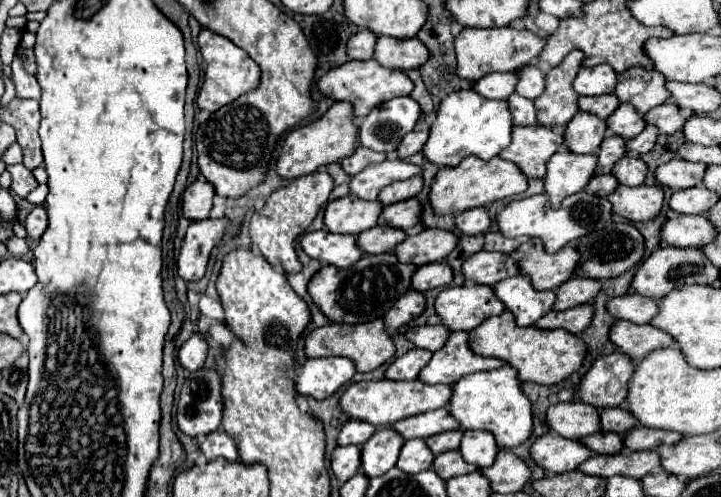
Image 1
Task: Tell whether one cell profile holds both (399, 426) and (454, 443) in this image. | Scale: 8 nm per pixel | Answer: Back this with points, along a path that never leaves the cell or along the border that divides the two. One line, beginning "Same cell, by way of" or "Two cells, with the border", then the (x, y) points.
Two cells, with the border (425, 440), (427, 438), (432, 437), (432, 435), (444, 433), (444, 431), (453, 431), (454, 429), (461, 429)

